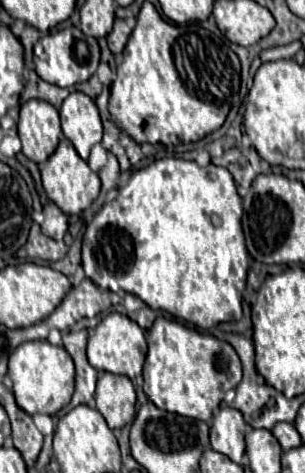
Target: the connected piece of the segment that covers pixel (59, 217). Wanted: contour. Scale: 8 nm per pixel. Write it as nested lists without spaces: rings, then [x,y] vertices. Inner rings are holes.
[[[47,202],[43,206],[43,214],[45,214],[45,222],[41,224],[41,232],[53,240],[61,240],[69,226],[67,216],[53,202]]]

